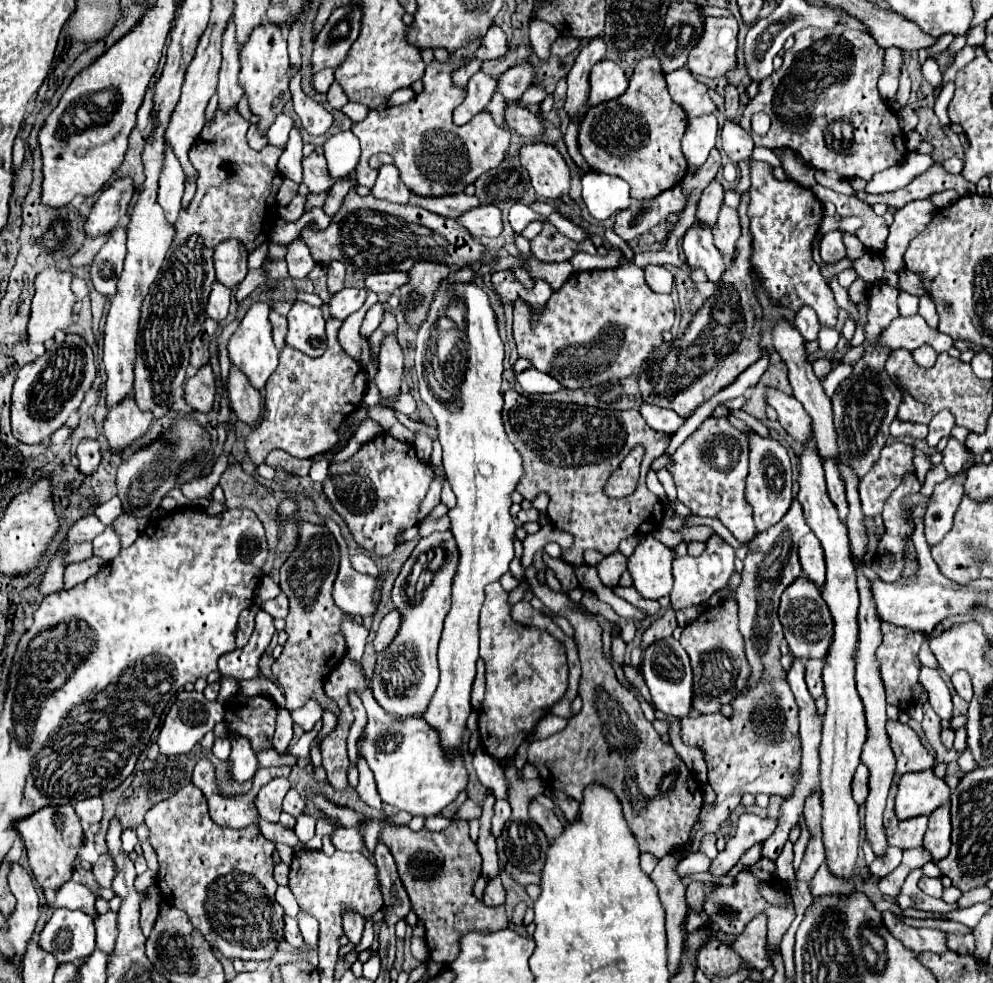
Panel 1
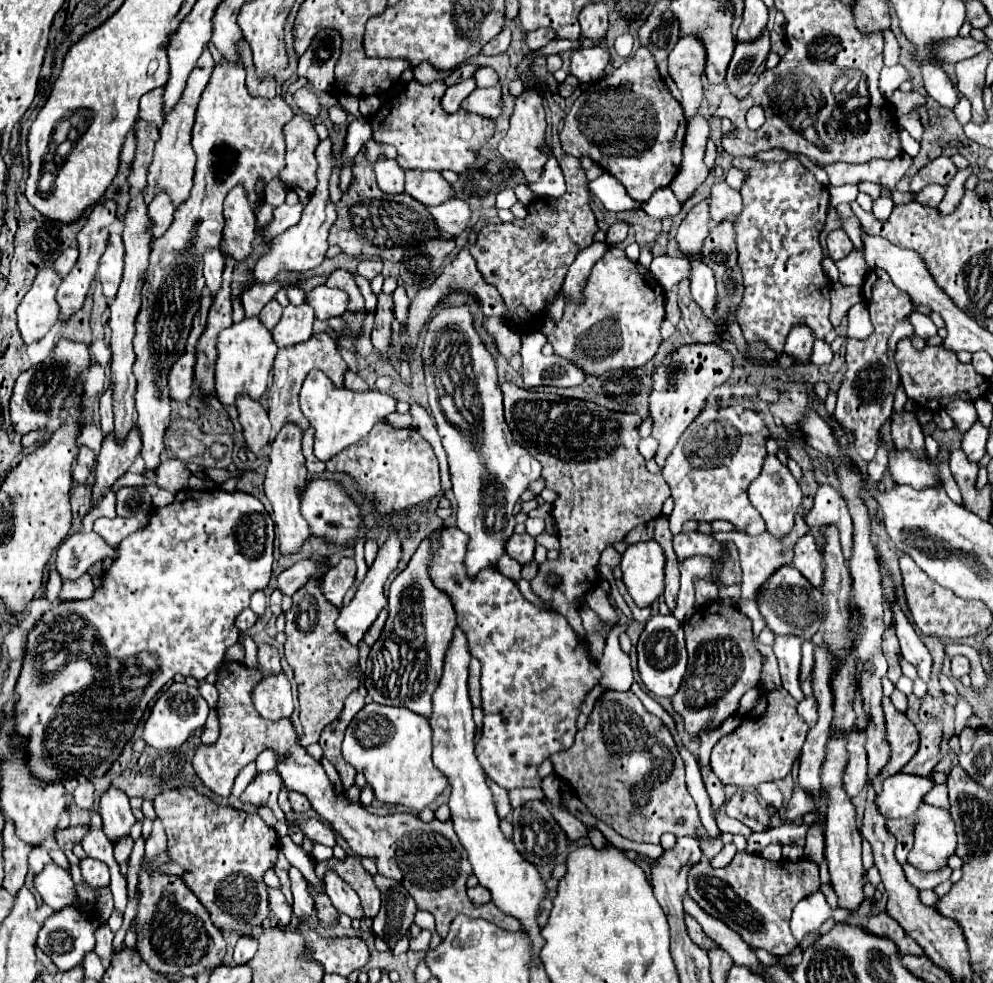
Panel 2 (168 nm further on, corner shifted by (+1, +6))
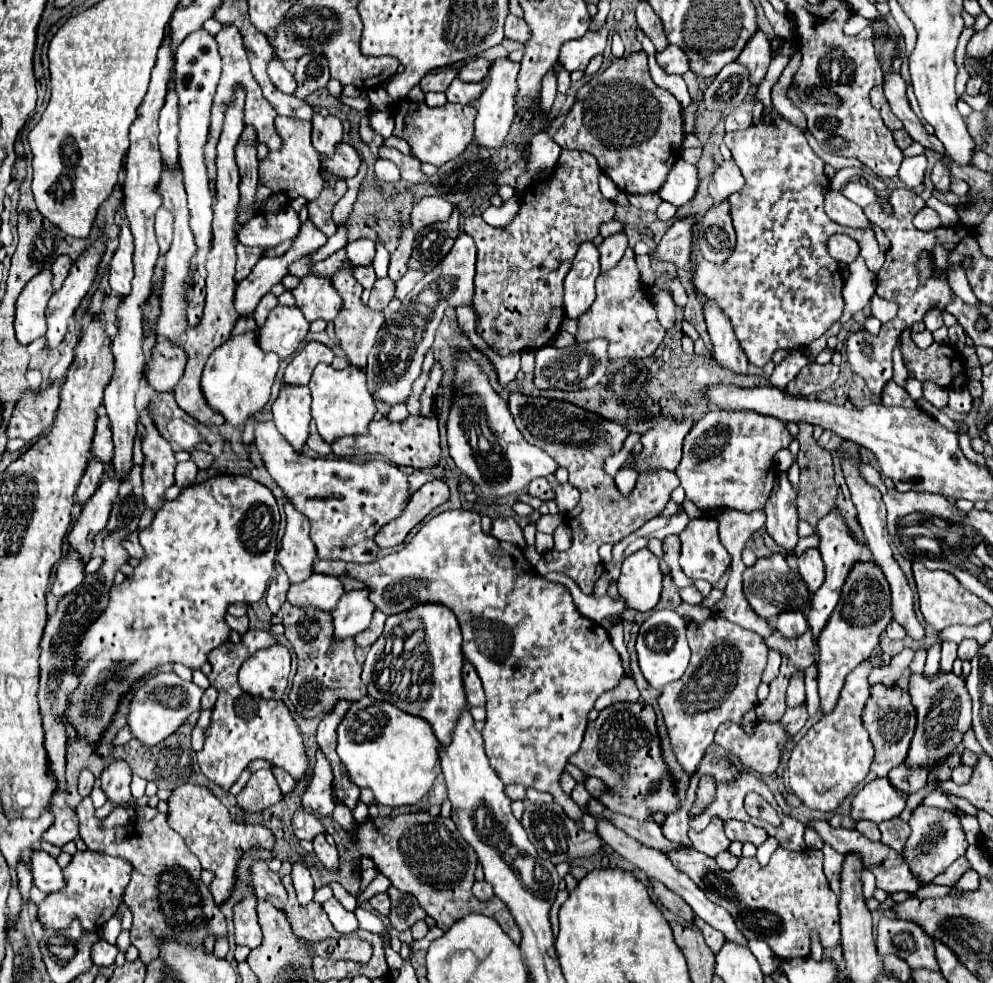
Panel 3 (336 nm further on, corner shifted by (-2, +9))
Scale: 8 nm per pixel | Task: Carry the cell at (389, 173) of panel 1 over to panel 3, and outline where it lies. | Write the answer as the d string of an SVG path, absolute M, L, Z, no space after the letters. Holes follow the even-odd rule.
M377 159L375 175L379 181L399 181L399 169L387 159Z

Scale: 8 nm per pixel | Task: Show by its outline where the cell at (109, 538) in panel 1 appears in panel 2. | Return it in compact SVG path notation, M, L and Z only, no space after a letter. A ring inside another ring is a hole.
M78 532L62 542L54 566L62 580L78 580L92 564L100 562L106 556L115 557L116 553L108 548L108 544L96 532Z

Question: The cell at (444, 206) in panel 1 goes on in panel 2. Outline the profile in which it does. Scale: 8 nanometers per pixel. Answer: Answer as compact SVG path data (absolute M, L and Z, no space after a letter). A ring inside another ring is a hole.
M404 170L404 174L406 174L406 192L424 206L438 206L440 202L454 198L452 186L440 176L440 172Z

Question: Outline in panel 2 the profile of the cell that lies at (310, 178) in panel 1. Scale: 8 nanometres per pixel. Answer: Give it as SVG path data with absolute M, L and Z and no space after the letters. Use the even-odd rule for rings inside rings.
M294 116L288 126L284 126L284 138L288 144L286 168L278 174L278 178L288 188L302 188L310 194L316 186L314 150L320 142L314 124L304 116Z

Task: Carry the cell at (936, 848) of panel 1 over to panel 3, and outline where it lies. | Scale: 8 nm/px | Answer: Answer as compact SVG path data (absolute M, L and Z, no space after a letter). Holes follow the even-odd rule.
M919 805L911 819L909 819L909 825L911 825L911 835L907 839L907 845L905 845L905 851L903 851L903 857L907 859L909 867L911 867L911 873L921 881L921 883L931 883L935 875L943 873L955 859L959 859L961 855L965 855L965 849L967 849L967 839L965 839L965 833L963 833L963 827L957 819L955 813L951 811L945 811L945 809L939 809L939 807L925 807L925 805Z

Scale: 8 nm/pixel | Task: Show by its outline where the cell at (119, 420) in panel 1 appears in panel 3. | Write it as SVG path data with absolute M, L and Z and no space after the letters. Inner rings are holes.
M109 465L109 471L103 475L101 487L83 505L83 511L69 533L71 547L75 547L83 555L85 561L91 559L95 533L99 533L107 525L107 519L111 513L111 503L119 495L119 485L121 485L119 479L115 479L111 475L111 465Z

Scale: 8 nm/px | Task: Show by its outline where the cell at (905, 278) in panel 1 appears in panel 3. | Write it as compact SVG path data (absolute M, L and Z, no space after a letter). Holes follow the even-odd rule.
M829 191L825 195L825 213L839 225L849 225L849 227L871 227L873 225L859 205L851 203L847 197L843 197L837 191Z

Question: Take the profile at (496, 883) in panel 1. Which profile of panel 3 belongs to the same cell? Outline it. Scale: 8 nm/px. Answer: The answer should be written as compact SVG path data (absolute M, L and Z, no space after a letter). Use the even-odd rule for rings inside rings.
M479 881L479 883L475 883L475 885L473 885L473 895L475 895L475 897L479 897L481 901L487 901L487 899L491 899L491 897L493 897L493 887L491 887L491 885L487 885L485 881Z

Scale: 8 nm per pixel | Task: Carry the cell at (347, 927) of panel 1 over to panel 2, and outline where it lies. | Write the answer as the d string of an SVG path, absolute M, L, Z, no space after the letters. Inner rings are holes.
M328 870L324 874L324 886L326 886L328 898L332 900L332 906L340 914L348 914L350 918L364 916L364 912L360 910L360 900L356 898L356 892L334 870Z

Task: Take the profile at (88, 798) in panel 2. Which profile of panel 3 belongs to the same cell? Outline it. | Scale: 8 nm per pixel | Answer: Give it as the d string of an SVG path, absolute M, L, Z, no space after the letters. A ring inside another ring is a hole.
M83 769L81 775L79 775L79 795L81 795L81 797L89 797L93 785L95 785L95 777L93 777L93 773L87 771L87 769Z

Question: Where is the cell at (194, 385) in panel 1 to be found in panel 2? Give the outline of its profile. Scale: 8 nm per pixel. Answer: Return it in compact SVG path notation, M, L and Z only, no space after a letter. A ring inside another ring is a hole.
M184 352L168 372L168 388L172 400L188 400L192 396L192 362L196 362L194 352Z

